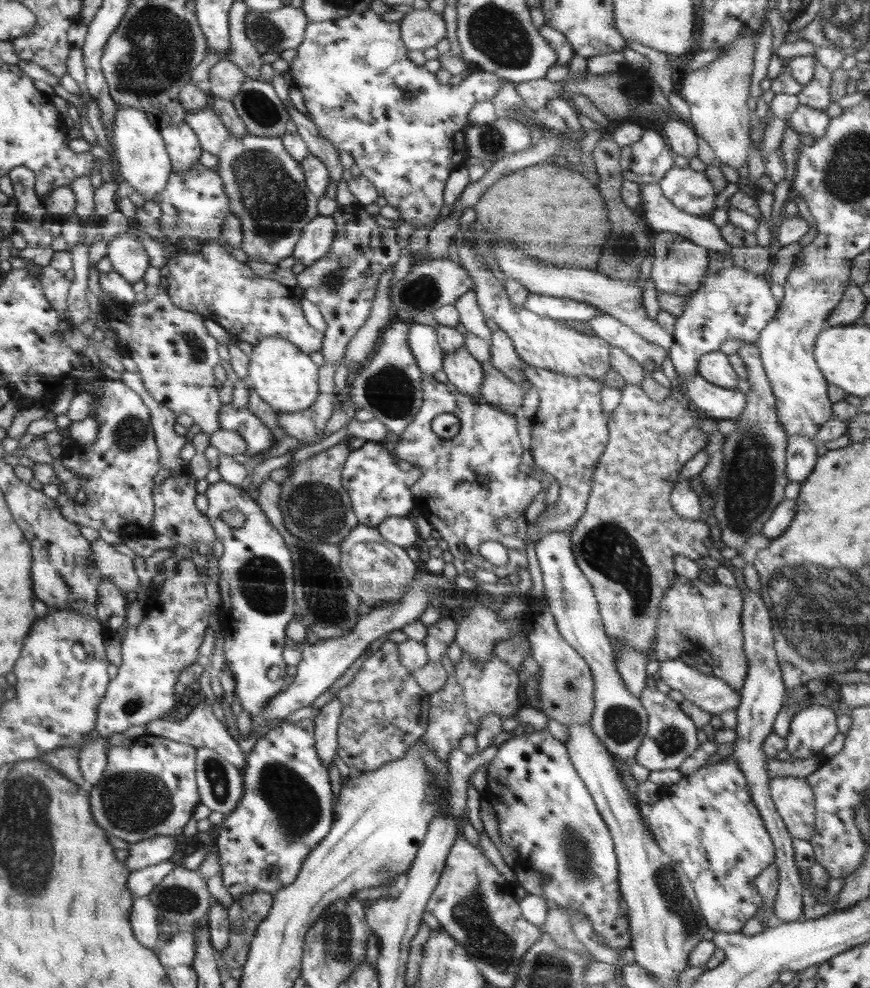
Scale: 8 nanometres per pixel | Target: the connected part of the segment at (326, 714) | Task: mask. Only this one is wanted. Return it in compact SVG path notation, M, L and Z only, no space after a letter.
M335 698L321 708L320 714L314 720L316 755L326 770L330 770L335 763L334 756L339 750L337 727L342 708L343 705Z

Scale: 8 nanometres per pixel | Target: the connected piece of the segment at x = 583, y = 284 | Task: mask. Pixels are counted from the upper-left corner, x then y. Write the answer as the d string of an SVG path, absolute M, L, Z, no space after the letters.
M490 239L491 248L496 257L496 265L499 270L508 278L514 278L529 291L542 295L556 296L558 298L569 298L578 302L585 302L596 306L598 310L602 310L606 315L613 316L630 326L630 330L634 330L636 334L640 334L642 339L654 345L660 346L669 354L671 347L674 345L675 338L658 323L657 320L650 319L646 313L644 305L642 305L643 292L638 284L631 284L624 280L613 280L597 270L590 270L579 267L558 267L541 262L533 257L524 256L518 250L506 248L508 244L497 242L496 239Z

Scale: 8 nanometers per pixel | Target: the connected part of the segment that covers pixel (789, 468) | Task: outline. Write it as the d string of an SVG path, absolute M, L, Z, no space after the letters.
M800 435L787 437L786 447L786 477L788 482L802 484L812 469L815 469L818 452L817 441Z

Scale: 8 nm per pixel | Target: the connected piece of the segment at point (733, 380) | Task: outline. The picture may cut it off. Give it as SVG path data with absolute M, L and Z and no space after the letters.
M715 351L704 354L698 362L698 375L722 388L737 388L738 375L729 362L729 356Z

